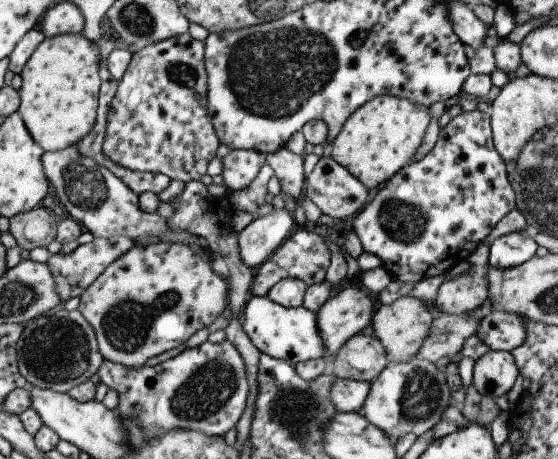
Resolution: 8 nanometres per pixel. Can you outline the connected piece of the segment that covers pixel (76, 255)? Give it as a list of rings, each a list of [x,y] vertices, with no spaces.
[[[113,236],[108,238],[93,238],[89,243],[78,245],[73,251],[62,254],[57,252],[51,254],[46,261],[54,283],[54,288],[61,302],[69,297],[79,297],[83,290],[107,267],[109,263],[117,259],[132,247],[133,243],[128,237]]]

